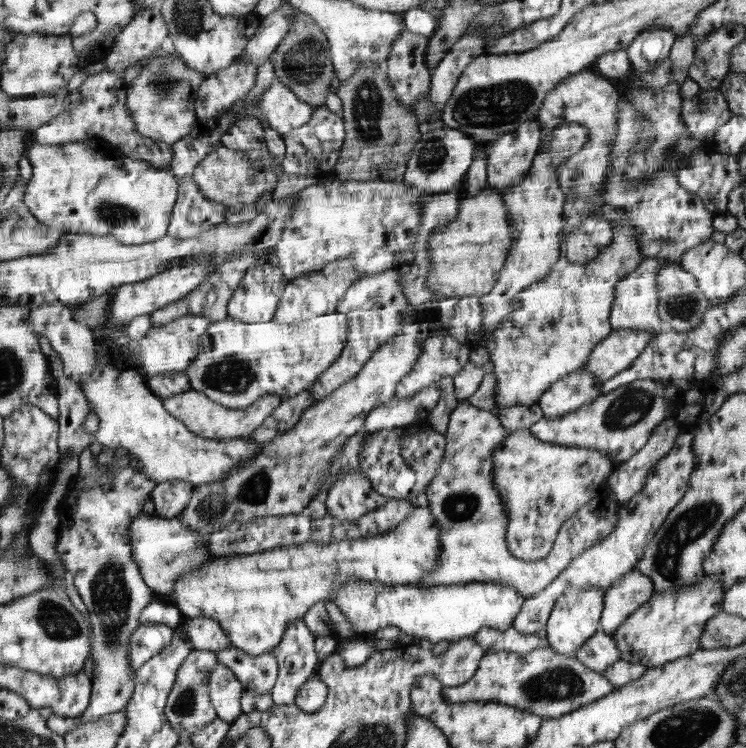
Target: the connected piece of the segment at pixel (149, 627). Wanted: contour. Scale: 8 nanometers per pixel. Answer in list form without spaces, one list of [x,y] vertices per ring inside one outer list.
[[[144,623],[132,633],[129,642],[129,667],[136,672],[144,664],[163,652],[173,640],[175,629],[162,624]]]

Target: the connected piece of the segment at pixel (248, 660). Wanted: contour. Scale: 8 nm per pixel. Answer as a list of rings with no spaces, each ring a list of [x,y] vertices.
[[[228,648],[219,650],[216,658],[232,670],[246,691],[266,694],[271,692],[277,681],[279,666],[273,653],[250,656],[243,650]]]

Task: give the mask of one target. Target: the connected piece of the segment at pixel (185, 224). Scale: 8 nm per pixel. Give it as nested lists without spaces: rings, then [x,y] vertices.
[[[188,176],[178,177],[178,180],[178,200],[171,214],[168,235],[179,239],[194,238],[208,231],[212,225],[225,221],[227,206],[208,200]]]

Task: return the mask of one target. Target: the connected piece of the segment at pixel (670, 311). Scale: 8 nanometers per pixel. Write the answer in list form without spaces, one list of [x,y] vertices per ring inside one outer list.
[[[667,261],[658,273],[658,314],[660,320],[670,322],[670,326],[677,332],[688,332],[698,329],[708,311],[709,300],[704,297],[696,278],[686,272],[678,261]]]

